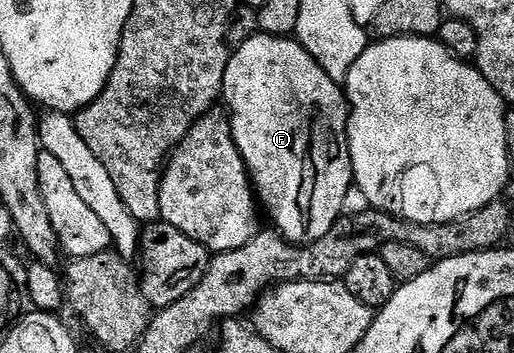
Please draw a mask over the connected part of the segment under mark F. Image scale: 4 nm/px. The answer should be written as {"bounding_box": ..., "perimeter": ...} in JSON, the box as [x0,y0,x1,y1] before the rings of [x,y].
{"bounding_box":[223,32,355,245],"perimeter":[[[260,32],[257,36],[247,39],[247,43],[238,45],[232,50],[225,72],[223,101],[224,104],[229,104],[229,109],[227,108],[229,125],[233,129],[233,138],[239,147],[239,155],[245,160],[256,200],[264,212],[265,209],[269,212],[269,217],[273,220],[271,222],[272,228],[281,236],[286,237],[292,245],[310,245],[323,239],[323,235],[327,235],[327,231],[331,231],[337,218],[342,216],[343,199],[346,197],[347,191],[354,188],[355,185],[353,164],[349,154],[349,111],[344,88],[338,82],[333,81],[331,75],[327,75],[327,71],[323,71],[323,67],[319,67],[319,63],[315,63],[315,59],[311,59],[309,52],[296,39],[293,37],[269,37],[266,33]]]}

